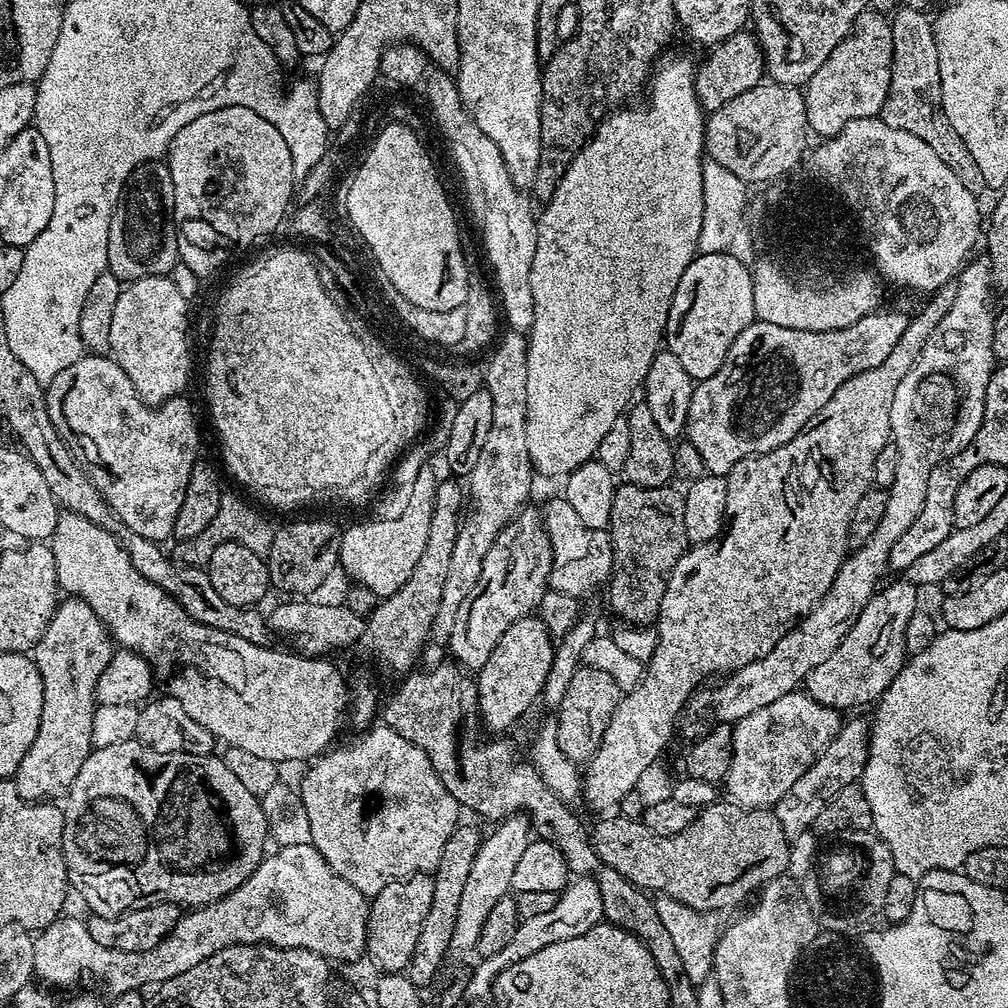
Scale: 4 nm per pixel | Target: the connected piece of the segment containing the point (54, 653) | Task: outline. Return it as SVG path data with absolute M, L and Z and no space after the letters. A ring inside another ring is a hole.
M64 598L57 603L56 612L34 649L34 659L42 678L42 718L38 722L38 734L34 734L34 742L30 742L30 750L26 750L26 758L22 758L14 777L16 789L23 800L52 802L63 797L74 782L78 770L82 770L82 762L86 762L93 750L90 728L94 726L94 710L97 706L96 683L102 670L110 666L113 651L112 635L84 600Z

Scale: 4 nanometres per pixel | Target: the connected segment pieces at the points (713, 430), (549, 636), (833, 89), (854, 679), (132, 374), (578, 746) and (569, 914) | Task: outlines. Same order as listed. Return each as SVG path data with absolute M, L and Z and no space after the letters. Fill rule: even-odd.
M877 310L871 312L866 318L858 318L858 322L838 330L822 330L821 332L796 330L791 329L790 326L774 326L774 322L766 322L765 320L756 320L746 330L742 330L742 334L732 347L731 357L728 363L724 365L724 368L718 370L718 374L714 374L710 379L699 381L696 385L696 398L694 401L696 440L694 440L694 447L700 451L706 463L709 466L736 464L739 460L745 459L744 461L747 461L761 452L769 452L786 442L790 442L799 432L803 432L823 413L826 402L830 402L830 398L834 398L834 394L844 382L854 378L854 374L862 374L862 370L870 370L874 366L882 366L882 362L886 362L886 358L890 358L890 352L894 350L894 346L898 346L898 340L902 338L902 334L906 334L910 321L909 313L884 311Z
M539 615L523 616L518 622L514 622L514 626L510 626L510 630L506 630L506 634L502 634L502 638L498 642L498 646L494 650L494 654L490 654L490 658L486 662L484 668L479 669L478 683L480 685L480 698L482 701L482 720L486 725L487 731L492 734L504 734L516 724L519 716L524 716L532 708L535 700L541 699L544 684L547 682L547 676L551 672L551 666L556 657L557 649L554 647L553 633L547 624L540 619Z
M869 10L856 19L852 33L822 62L821 68L803 89L809 129L820 138L836 136L858 118L880 116L890 94L894 38L891 19L883 12Z
M907 578L885 583L872 595L866 610L854 622L846 639L807 678L806 690L809 695L829 704L837 710L856 708L859 704L879 701L885 690L894 682L899 672L904 671L910 656L908 627L922 600L917 585Z
M147 276L131 281L114 306L114 319L110 321L110 353L113 360L134 382L134 390L150 405L165 404L175 396L185 395L189 390L188 379L192 376L192 344L188 341L189 297L178 290L175 279L167 276Z
M581 666L570 681L569 689L558 707L560 718L555 721L556 740L560 749L566 753L571 760L577 762L591 761L600 749L606 728L610 726L610 720L622 699L622 688L606 674L606 670L598 670Z
M592 876L575 877L569 881L567 888L557 897L554 909L549 913L541 913L536 917L521 920L518 930L515 931L509 945L497 954L488 955L479 959L472 978L467 981L469 993L482 994L491 991L498 975L510 965L517 964L524 958L543 950L545 946L552 946L555 942L564 942L567 939L578 938L588 930L604 920L604 896L601 894L599 881Z

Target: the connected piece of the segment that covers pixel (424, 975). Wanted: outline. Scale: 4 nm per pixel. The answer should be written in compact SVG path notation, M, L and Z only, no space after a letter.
M464 822L456 827L454 834L450 834L446 842L440 865L432 876L434 902L430 902L430 914L426 914L422 934L418 936L418 946L415 947L415 954L406 969L410 982L414 982L416 988L427 989L427 984L439 974L444 959L449 959L450 940L454 938L454 926L458 922L458 902L462 902L462 890L466 886L466 880L470 878L470 868L474 866L474 858L478 854L481 841L482 832Z

